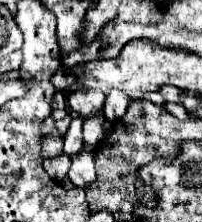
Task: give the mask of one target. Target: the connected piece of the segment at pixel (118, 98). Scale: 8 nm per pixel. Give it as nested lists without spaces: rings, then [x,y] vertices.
[[[112,89],[104,104],[106,120],[112,123],[124,116],[130,103],[130,99],[123,92]]]

